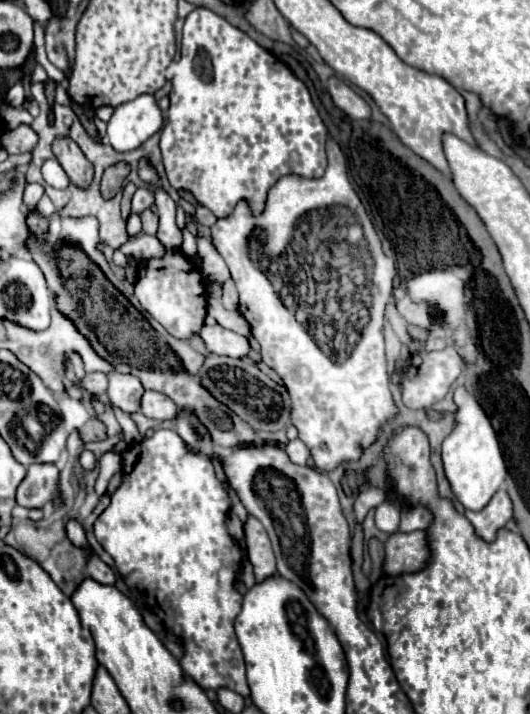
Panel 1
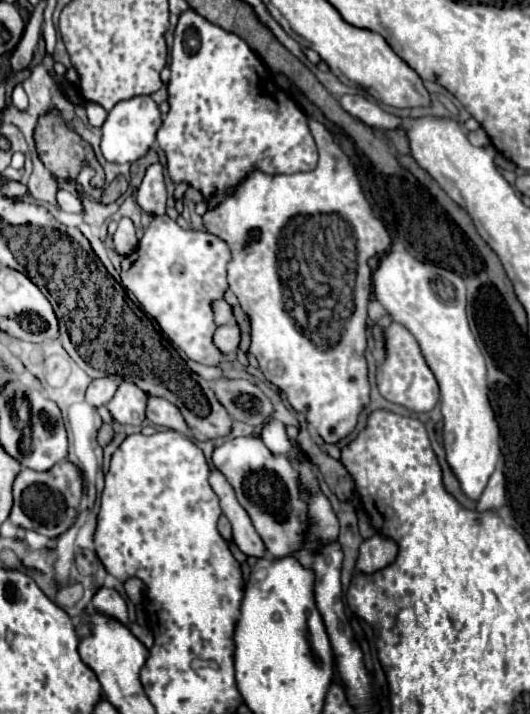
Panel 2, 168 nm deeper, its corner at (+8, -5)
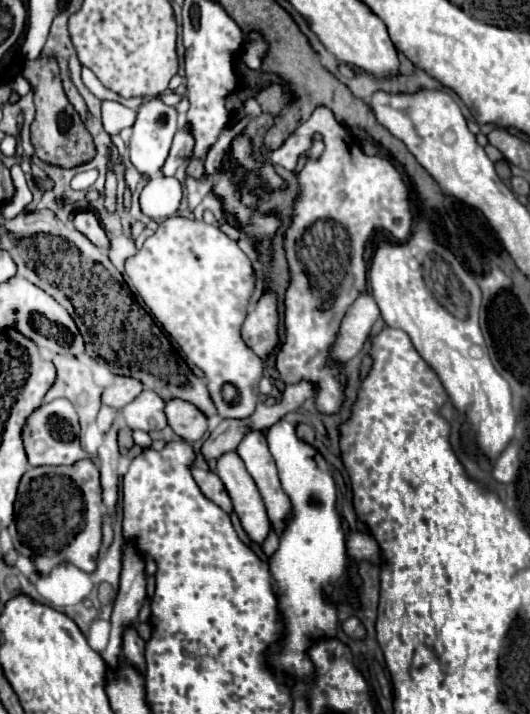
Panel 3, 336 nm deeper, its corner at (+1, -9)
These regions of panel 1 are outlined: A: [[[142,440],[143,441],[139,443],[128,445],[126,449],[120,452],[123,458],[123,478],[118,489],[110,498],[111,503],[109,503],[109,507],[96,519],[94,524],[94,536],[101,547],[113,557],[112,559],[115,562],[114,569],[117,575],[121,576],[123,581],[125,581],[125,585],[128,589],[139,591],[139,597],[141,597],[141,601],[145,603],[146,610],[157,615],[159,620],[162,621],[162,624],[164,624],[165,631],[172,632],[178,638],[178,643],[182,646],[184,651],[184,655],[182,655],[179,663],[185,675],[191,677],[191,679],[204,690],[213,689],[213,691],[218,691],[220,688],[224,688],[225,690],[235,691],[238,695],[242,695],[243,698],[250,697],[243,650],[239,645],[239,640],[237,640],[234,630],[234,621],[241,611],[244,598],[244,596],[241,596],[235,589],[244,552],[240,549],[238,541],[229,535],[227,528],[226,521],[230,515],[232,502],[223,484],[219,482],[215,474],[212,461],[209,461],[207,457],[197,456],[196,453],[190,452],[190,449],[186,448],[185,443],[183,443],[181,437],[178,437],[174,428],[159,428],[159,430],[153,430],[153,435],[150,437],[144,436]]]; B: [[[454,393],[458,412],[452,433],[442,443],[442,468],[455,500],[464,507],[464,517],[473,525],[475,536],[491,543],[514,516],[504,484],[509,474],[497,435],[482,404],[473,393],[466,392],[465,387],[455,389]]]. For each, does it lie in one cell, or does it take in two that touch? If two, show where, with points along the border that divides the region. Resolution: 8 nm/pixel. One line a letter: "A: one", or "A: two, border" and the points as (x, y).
A: one
B: two, border (504, 487), (481, 510), (464, 510)

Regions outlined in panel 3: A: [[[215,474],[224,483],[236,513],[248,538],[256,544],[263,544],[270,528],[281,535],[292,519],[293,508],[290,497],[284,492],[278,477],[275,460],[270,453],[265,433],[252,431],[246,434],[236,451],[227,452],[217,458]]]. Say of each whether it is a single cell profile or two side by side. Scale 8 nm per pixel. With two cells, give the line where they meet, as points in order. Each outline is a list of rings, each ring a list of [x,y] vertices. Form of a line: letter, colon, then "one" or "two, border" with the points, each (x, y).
A: two, border (236, 451), (235, 453), (240, 458), (245, 470), (257, 488), (271, 527)

